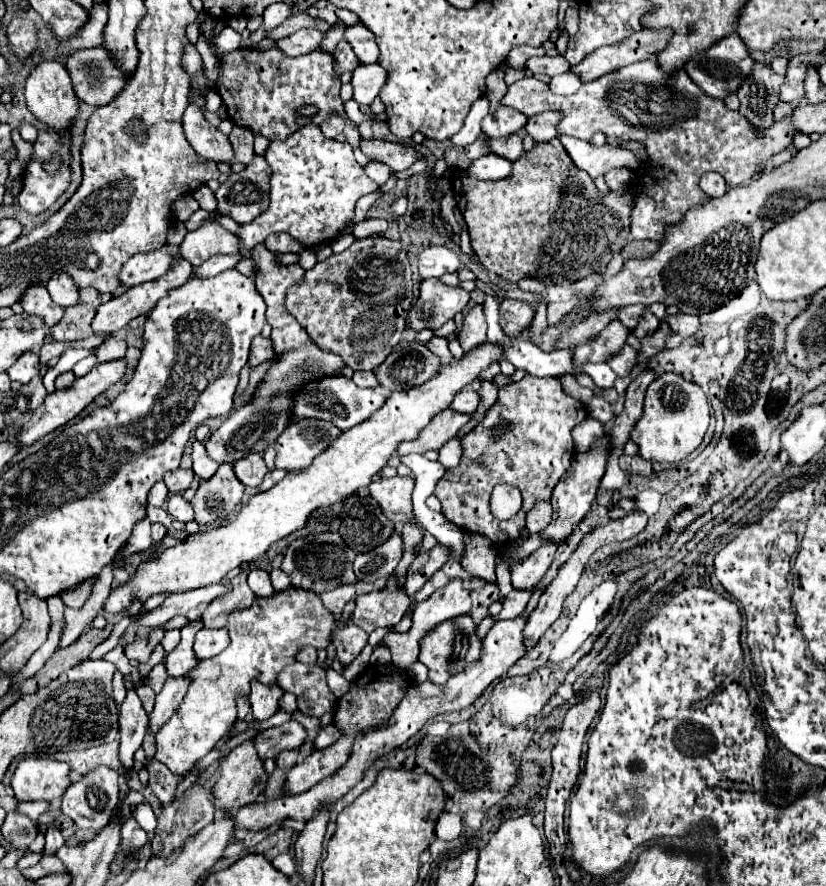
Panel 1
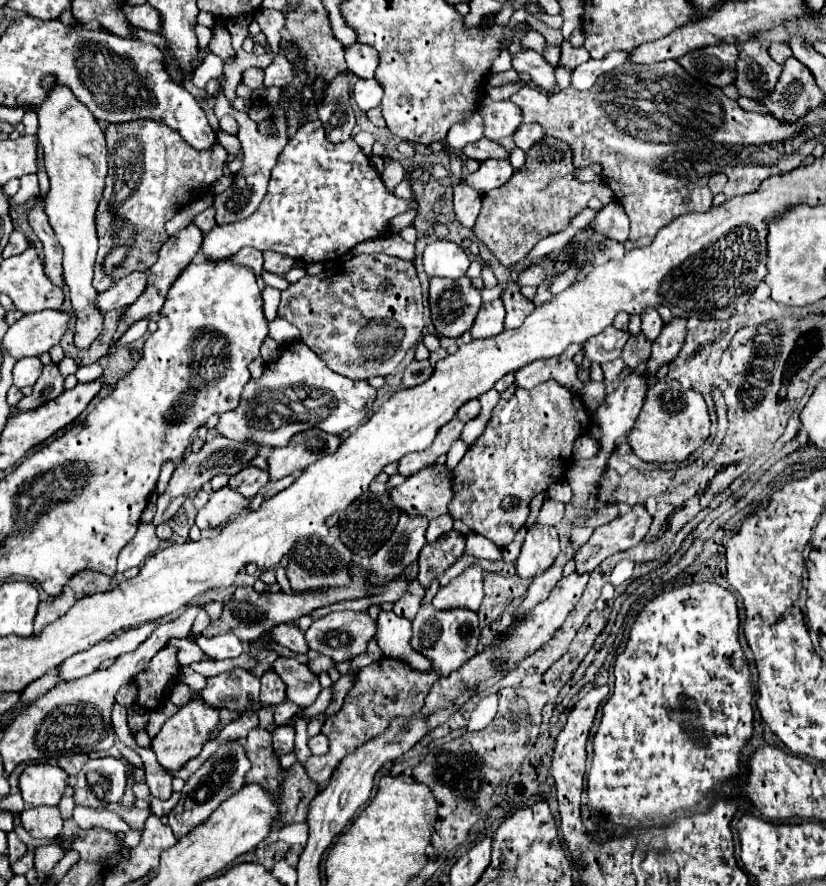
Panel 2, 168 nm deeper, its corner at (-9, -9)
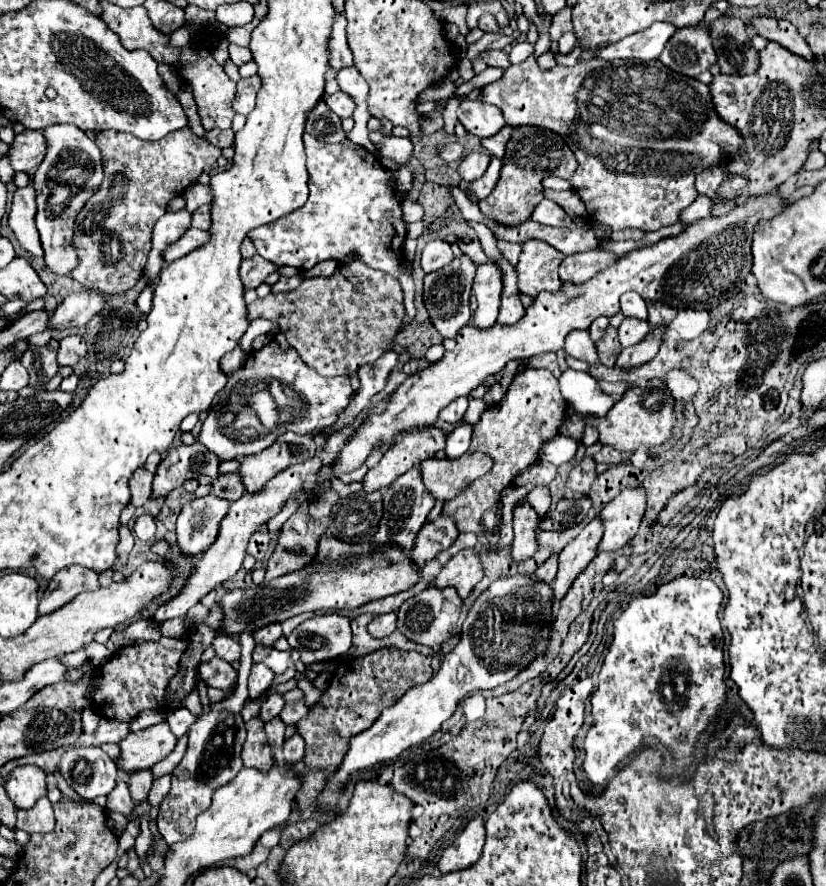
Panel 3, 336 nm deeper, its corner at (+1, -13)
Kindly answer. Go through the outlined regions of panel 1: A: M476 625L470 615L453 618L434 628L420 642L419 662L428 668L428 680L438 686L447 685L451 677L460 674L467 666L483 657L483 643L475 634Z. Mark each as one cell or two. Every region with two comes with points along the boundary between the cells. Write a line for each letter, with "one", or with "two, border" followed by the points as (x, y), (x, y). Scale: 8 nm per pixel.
A: one

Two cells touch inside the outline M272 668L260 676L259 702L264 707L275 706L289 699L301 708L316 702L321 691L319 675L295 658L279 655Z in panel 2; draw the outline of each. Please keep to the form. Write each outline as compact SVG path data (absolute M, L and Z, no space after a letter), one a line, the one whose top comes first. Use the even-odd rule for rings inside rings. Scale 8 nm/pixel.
M279 655L272 662L272 668L280 675L286 686L286 697L301 708L309 707L316 702L321 691L319 675L310 671L304 663L295 658Z
M273 668L265 671L260 676L261 689L259 691L259 702L264 707L275 706L286 700L286 686L280 675Z

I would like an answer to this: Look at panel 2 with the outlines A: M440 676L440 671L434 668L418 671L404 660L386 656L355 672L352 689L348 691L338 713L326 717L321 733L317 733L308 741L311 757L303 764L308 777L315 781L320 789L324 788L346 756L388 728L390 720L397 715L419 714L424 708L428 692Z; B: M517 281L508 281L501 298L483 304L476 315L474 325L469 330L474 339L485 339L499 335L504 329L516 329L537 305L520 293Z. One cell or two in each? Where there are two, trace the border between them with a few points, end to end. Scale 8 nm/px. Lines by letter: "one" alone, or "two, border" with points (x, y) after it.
A: two, border (321, 733), (328, 741), (328, 750), (323, 754), (311, 756)
B: two, border (501, 298), (504, 307), (503, 326), (505, 328)

